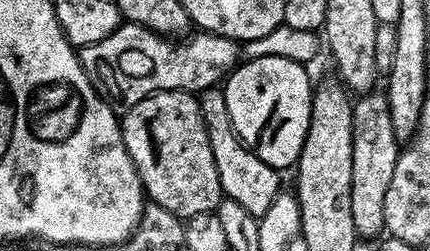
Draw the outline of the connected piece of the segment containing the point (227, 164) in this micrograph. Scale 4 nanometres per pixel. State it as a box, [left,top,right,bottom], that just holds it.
[197,86,280,218]

